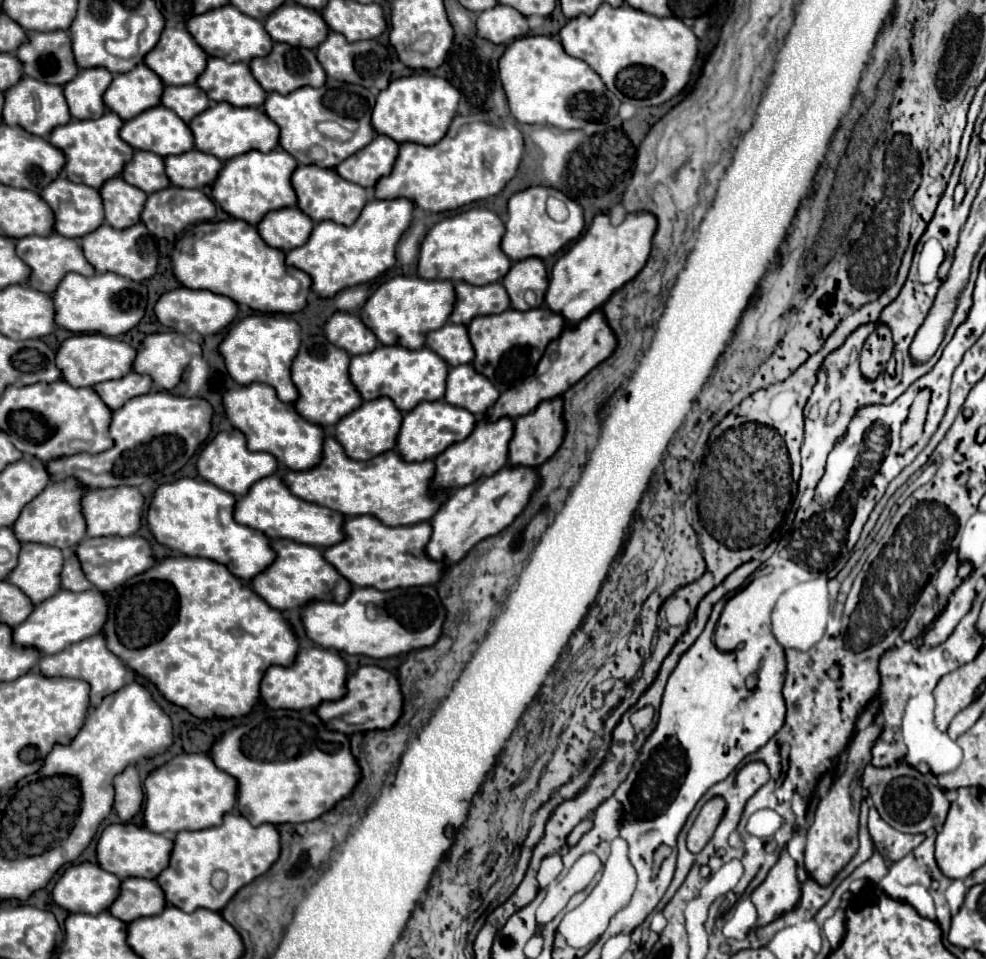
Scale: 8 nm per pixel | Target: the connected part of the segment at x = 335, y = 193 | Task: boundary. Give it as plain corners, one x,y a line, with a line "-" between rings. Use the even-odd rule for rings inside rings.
317,164
297,166
291,180
293,180
293,188
297,192
297,208
303,210
313,222
333,220
337,224
351,226
359,218
363,206
367,204
367,194
365,194
363,186
343,180
335,170
321,168

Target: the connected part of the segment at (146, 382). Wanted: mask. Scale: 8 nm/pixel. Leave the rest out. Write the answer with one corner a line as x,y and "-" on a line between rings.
129,372
127,376
119,378
119,380
107,380
107,382
99,382
93,386
93,390
103,398
103,402
111,408
117,410
121,408
127,400
147,394
153,388
153,380
151,376
143,376
143,374
135,374

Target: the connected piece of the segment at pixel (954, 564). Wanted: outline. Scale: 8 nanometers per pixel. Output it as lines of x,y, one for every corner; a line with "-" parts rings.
949,552
945,555
941,567
938,567
932,575
931,584
935,586
939,600
947,600
951,592
961,584
962,579
957,575
959,566
957,552

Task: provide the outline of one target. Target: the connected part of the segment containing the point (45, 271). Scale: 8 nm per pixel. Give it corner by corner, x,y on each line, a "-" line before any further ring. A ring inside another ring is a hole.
57,232
51,236
25,236
25,238
17,240
17,256
33,270
29,284
35,290
45,292
45,294
53,294
67,272
77,272
83,276
93,276
93,272
95,272
91,268
91,264
87,262
87,258
83,256
83,248
81,248
79,240
65,238

